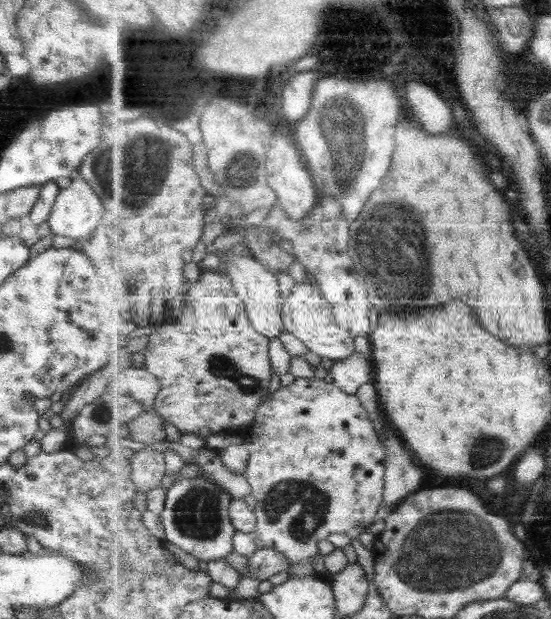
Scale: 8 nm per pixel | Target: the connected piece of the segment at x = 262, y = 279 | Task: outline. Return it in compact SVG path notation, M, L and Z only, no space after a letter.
M232 248L225 252L227 256L227 275L232 279L237 297L246 306L246 311L253 328L267 338L279 338L284 327L282 321L282 305L285 299L281 298L277 277L253 255L237 255Z

